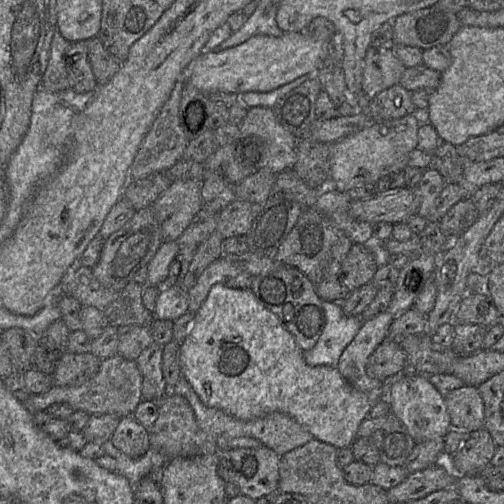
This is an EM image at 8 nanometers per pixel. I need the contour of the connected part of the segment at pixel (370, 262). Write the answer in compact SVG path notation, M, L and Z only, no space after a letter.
M353 244L342 262L341 283L352 292L371 282L378 268L373 254L363 244Z

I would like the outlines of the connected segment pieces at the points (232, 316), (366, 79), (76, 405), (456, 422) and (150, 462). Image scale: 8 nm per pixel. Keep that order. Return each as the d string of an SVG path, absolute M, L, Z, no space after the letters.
M215 284L195 313L193 324L180 344L180 366L182 376L207 407L222 410L242 421L281 412L307 429L314 439L329 443L337 449L351 447L365 416L379 400L387 400L390 386L403 373L387 377L381 389L365 393L349 384L336 367L308 365L303 352L278 316L261 305L250 289L233 289Z
M371 45L367 49L365 58L363 60L363 78L362 78L363 93L369 99L372 99L378 93L390 88L393 85L399 84L400 78L405 70L406 67L394 55L391 47L375 47Z
M115 355L102 359L97 374L84 384L76 387L52 386L44 393L30 395L21 403L31 413L45 411L52 404L64 403L74 411L83 411L90 416L112 414L122 418L132 416L142 400L142 376L136 361Z
M464 385L444 397L453 429L474 432L484 427L484 402L478 388Z
M110 440L104 443L102 448L104 455L112 457L117 462L116 472L127 478L133 486L143 478L149 476L155 467L164 467L168 462L166 458L152 448L149 448L140 458L130 458L126 456L115 448Z

